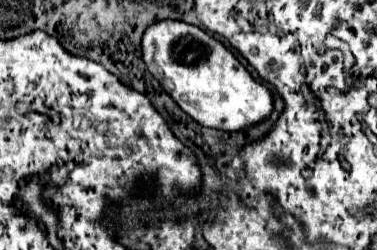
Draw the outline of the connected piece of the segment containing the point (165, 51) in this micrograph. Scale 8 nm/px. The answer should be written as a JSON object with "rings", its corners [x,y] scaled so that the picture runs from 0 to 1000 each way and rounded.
{"rings":[[[477,80],[408,88],[377,144],[377,232],[462,408],[536,504],[626,528],[721,448],[711,352],[684,336],[584,160],[525,104]]]}

